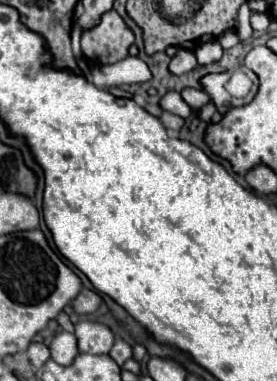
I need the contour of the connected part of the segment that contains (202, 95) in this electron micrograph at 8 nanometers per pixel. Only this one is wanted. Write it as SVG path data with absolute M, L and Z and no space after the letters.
M184 89L184 91L180 91L180 95L192 109L200 109L202 105L208 103L208 93L200 91L200 89Z

